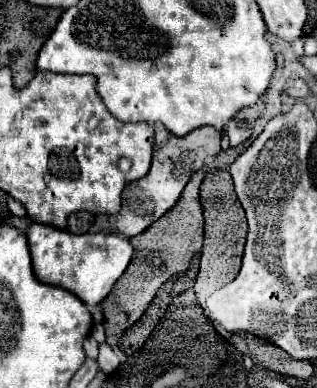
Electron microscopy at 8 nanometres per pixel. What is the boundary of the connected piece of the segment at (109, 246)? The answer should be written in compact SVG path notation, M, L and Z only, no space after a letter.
M30 223L26 231L32 267L38 281L76 293L86 305L98 305L114 287L114 281L126 271L132 259L132 245L122 235L84 233L74 235L50 225Z

